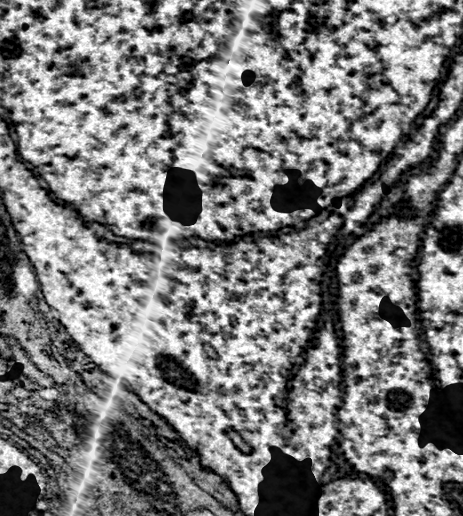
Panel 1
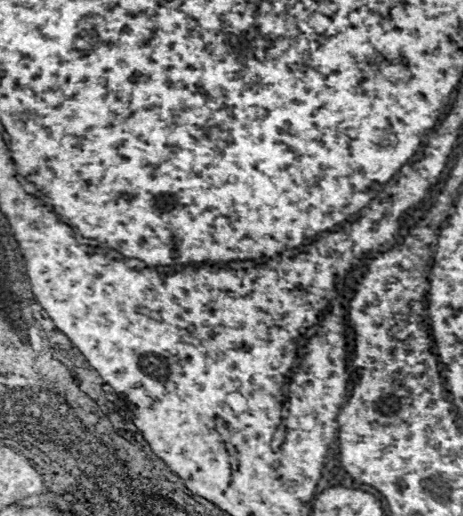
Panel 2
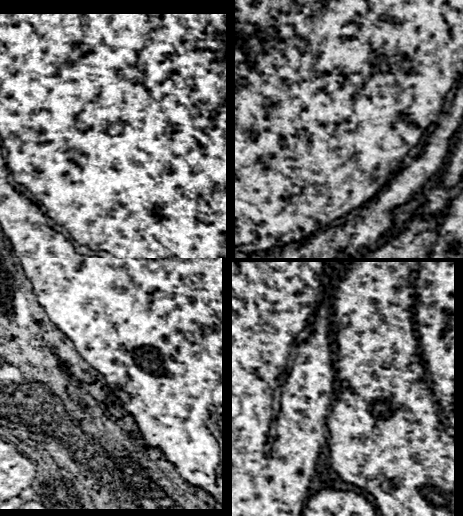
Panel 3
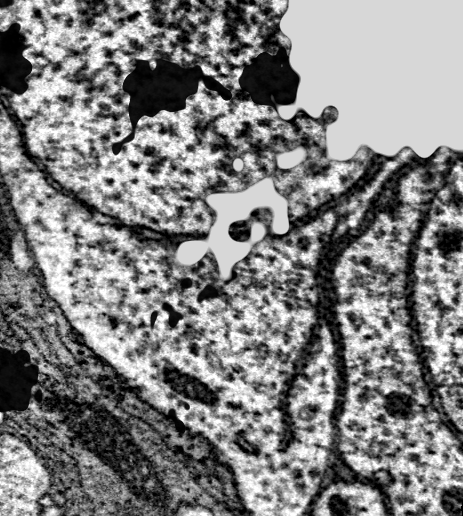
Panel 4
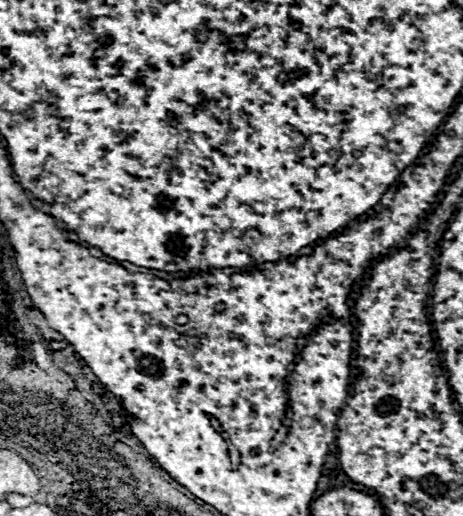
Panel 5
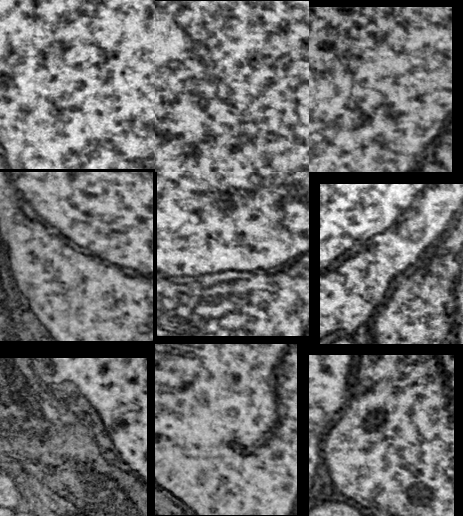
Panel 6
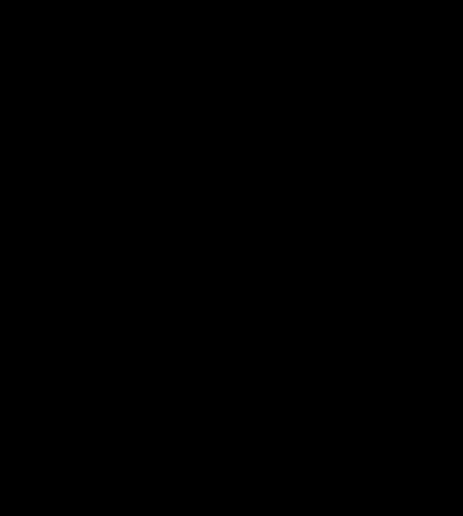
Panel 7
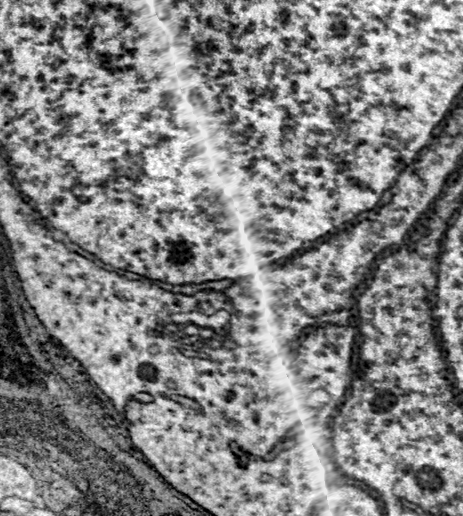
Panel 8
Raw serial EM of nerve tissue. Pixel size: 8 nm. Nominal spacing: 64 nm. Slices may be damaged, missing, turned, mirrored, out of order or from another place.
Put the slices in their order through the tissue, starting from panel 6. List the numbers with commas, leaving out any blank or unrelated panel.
6, 8, 5, 2, 3, 1, 4

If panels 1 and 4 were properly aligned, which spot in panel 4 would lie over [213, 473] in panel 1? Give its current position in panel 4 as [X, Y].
[211, 477]

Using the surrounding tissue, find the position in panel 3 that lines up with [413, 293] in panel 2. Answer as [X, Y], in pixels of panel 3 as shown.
[404, 296]

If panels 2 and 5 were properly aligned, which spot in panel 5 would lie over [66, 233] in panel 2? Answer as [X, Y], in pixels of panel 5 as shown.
[66, 233]

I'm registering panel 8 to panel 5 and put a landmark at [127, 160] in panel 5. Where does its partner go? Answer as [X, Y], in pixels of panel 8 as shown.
[129, 166]

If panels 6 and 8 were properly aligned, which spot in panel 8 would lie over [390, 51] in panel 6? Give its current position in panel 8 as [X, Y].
[400, 39]

